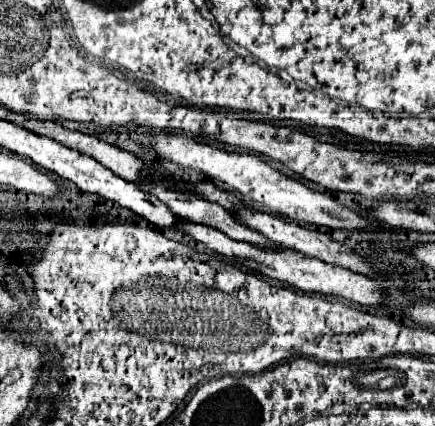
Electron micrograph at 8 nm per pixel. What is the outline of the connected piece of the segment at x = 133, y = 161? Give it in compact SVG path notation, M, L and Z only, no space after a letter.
M24 120L24 122L16 122L22 128L38 134L38 136L46 136L52 138L56 142L64 142L62 146L78 150L80 154L86 154L90 158L94 158L96 162L100 162L102 166L110 168L116 176L122 176L128 182L138 182L142 172L144 172L144 162L136 156L132 156L130 152L106 144L94 136L82 134L82 132L72 132L68 128L64 128L58 122L44 122L44 120Z

